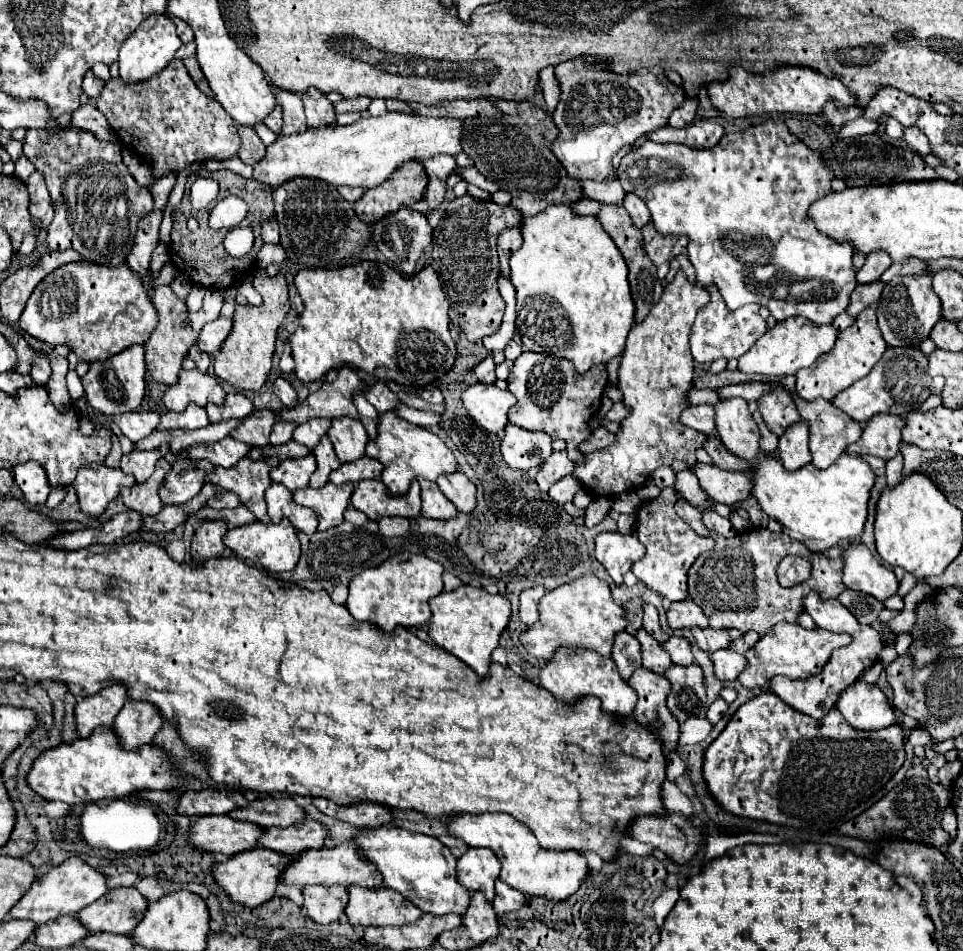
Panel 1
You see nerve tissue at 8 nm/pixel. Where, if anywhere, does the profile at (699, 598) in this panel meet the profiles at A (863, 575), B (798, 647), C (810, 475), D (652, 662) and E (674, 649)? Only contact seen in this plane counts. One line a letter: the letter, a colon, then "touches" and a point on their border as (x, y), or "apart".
A: touches (841, 572)
B: touches (778, 624)
C: touches (799, 542)
D: apart
E: apart

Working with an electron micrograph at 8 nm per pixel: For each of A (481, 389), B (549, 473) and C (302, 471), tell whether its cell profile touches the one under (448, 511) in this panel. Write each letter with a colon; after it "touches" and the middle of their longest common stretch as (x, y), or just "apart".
A: apart
B: apart
C: apart

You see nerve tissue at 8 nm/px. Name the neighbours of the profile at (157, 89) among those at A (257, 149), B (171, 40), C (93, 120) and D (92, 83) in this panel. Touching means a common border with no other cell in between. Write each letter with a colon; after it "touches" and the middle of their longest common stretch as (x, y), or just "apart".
A: touches (239, 139)
B: touches (145, 79)
C: touches (106, 120)
D: touches (100, 90)

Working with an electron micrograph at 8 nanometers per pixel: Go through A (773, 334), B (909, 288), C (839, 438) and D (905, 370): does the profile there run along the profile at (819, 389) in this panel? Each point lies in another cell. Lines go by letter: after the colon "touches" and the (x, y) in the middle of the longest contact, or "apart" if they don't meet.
A: touches (819, 357)
B: touches (880, 326)
C: touches (811, 401)
D: touches (861, 377)

